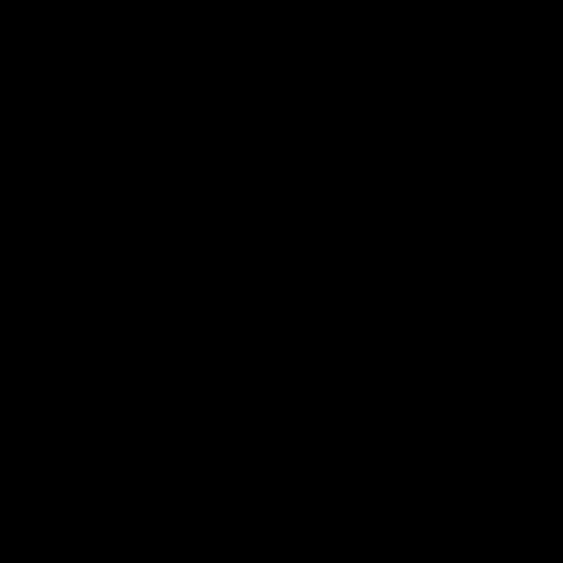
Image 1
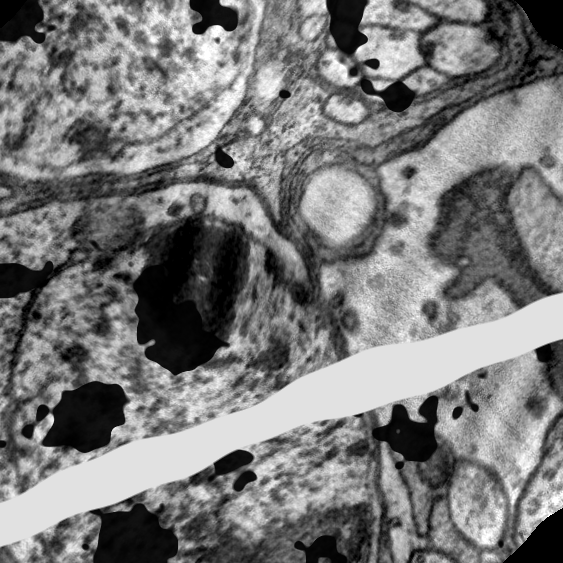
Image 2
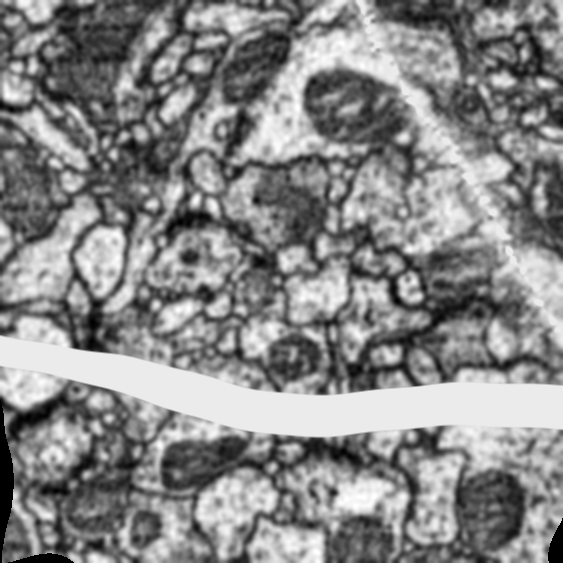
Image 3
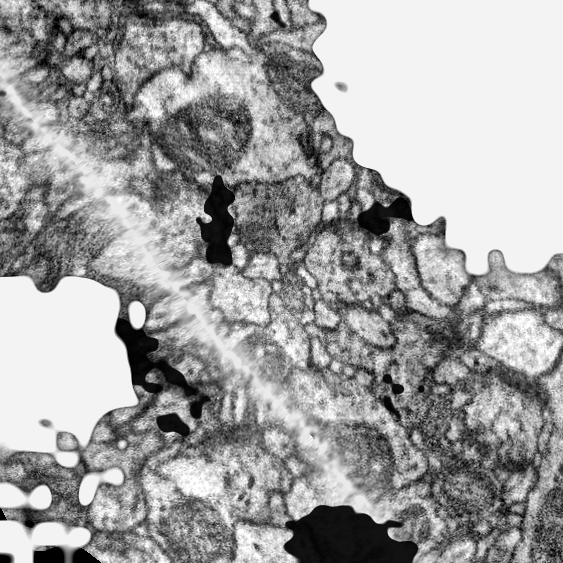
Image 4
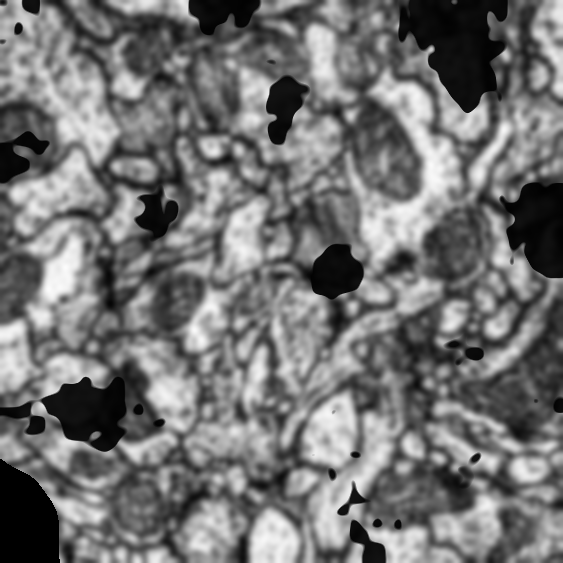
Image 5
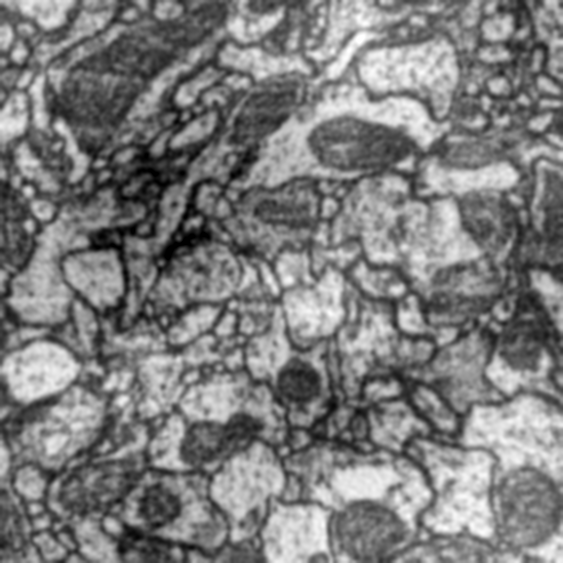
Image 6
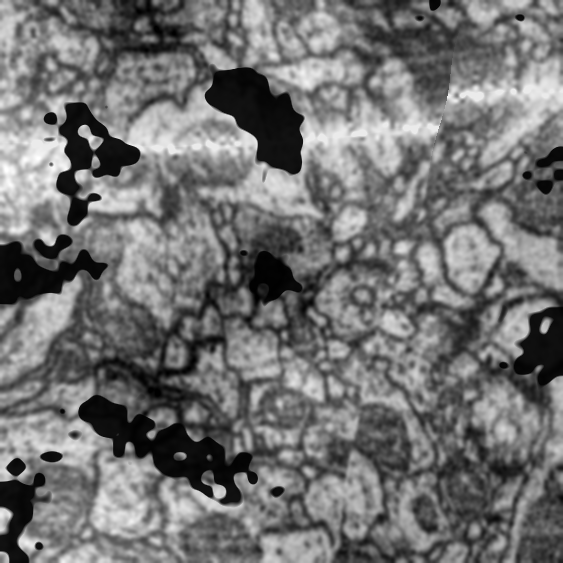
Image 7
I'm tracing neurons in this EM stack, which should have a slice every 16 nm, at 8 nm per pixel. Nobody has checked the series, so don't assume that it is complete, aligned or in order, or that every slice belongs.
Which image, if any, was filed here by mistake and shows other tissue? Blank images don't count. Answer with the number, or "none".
2

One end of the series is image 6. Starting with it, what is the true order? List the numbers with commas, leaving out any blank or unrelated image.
6, 5, 3, 4, 7

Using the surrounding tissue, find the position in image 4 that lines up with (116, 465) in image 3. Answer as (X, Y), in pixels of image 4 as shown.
(439, 447)

